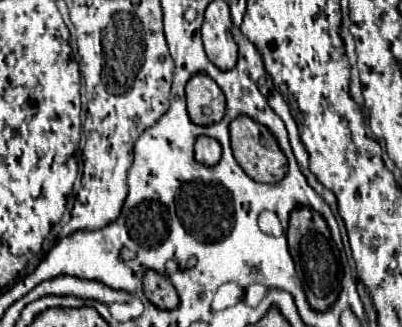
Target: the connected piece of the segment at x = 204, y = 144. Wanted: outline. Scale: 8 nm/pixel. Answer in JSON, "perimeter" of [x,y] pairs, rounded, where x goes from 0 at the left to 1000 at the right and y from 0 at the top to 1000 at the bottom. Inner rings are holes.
{"perimeter":[[[495,419],[485,437],[485,486],[490,498],[505,498],[515,511],[530,511],[550,486],[550,443],[540,425],[525,419]]]}

